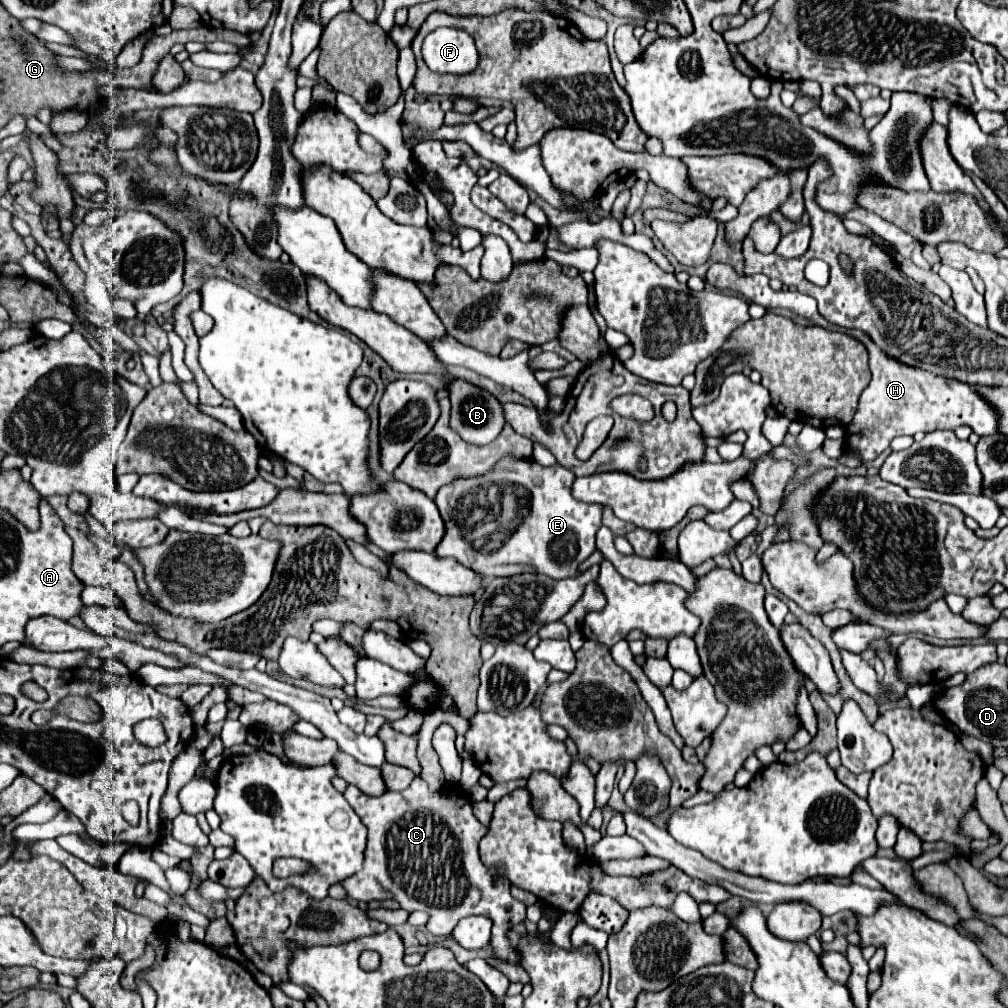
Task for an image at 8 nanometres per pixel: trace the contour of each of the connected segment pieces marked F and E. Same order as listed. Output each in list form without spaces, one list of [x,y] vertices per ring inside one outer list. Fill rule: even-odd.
[[[436,29],[424,39],[422,55],[426,65],[436,73],[466,75],[476,71],[480,55],[474,39],[460,29]]]
[[[504,459],[498,467],[476,479],[458,479],[444,485],[436,495],[436,505],[446,523],[446,535],[438,545],[440,557],[456,557],[462,565],[472,567],[486,579],[512,577],[520,573],[540,573],[550,579],[578,577],[578,565],[584,563],[596,549],[594,537],[602,525],[604,507],[594,503],[580,503],[572,495],[572,483],[576,475],[562,465],[540,467],[536,461]],[[506,501],[506,507],[502,507]],[[496,509],[514,511],[512,531],[504,539],[502,547],[488,553],[488,513]]]

